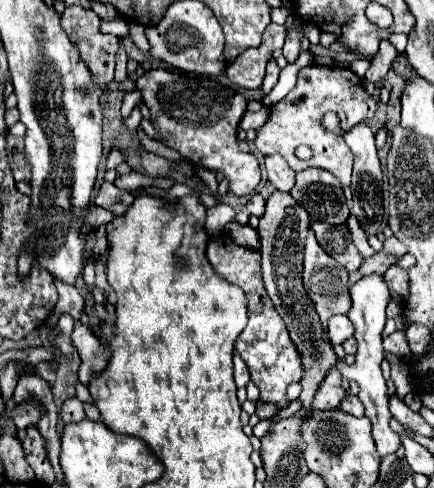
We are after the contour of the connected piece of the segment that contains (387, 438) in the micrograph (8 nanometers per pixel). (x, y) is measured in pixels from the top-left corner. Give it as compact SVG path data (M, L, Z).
M371 274L371 276L363 276L361 280L357 280L351 288L351 300L353 300L353 308L347 314L349 320L355 324L355 340L357 340L357 360L355 364L347 365L341 359L337 360L335 368L339 370L342 377L347 380L355 380L359 384L359 394L357 398L363 402L365 406L365 416L371 420L373 424L373 438L377 444L377 452L381 456L393 454L397 452L397 448L401 446L399 436L389 428L389 420L393 418L389 412L389 394L387 394L387 386L385 386L385 378L381 374L381 360L383 360L383 344L381 344L381 332L385 326L385 308L391 300L389 288L383 280L383 276L379 274Z

